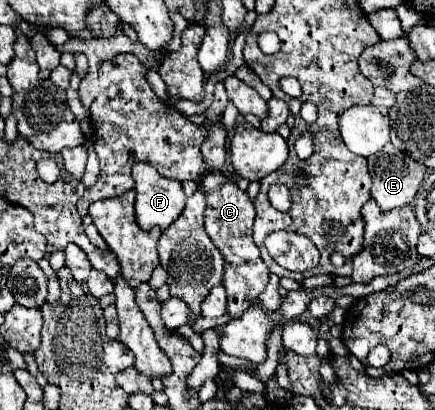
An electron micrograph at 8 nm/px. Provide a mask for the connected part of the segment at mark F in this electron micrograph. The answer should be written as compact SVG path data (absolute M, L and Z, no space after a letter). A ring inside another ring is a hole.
M149 163L133 165L135 179L135 217L141 229L167 229L185 207L185 193L179 181L165 179Z

